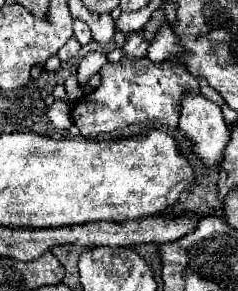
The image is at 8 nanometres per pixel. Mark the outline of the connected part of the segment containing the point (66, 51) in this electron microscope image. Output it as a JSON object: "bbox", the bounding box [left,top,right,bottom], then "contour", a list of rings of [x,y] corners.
{"bbox":[58,36,80,62],"contour":[[[74,36],[60,48],[60,52],[58,52],[58,58],[62,60],[62,62],[66,62],[66,60],[70,60],[70,58],[74,58],[76,54],[78,54],[78,50],[80,50],[80,44],[78,44],[78,40],[74,40]]]}

